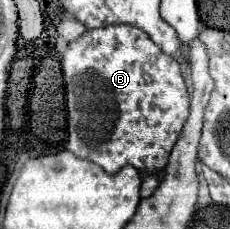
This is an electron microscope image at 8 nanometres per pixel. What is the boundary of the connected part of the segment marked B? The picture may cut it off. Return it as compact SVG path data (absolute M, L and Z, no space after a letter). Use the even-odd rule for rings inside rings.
M106 25L102 29L90 29L80 39L68 43L68 49L62 55L62 75L70 125L66 141L68 151L100 165L106 173L116 173L124 165L132 165L142 173L162 171L166 167L190 107L188 91L174 57L162 53L138 27Z

